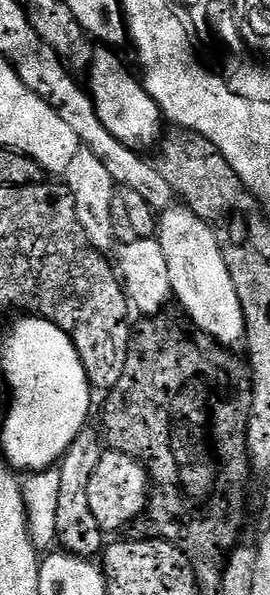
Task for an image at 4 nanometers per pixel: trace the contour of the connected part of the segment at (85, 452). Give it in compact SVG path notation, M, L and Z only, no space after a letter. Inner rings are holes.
M88 426L78 434L78 438L74 438L70 450L66 450L63 460L58 465L62 483L58 490L56 539L59 547L69 556L80 556L84 560L99 557L106 547L106 534L90 511L90 478L105 451L106 444L101 433Z

